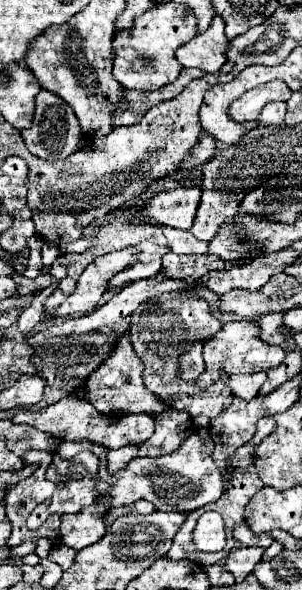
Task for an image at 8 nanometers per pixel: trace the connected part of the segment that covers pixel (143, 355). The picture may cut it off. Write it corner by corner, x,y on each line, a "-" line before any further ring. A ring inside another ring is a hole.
192,291
154,295
148,301
140,303
138,309
130,315
130,341
138,359
144,363
144,383
146,387
150,387
150,391
158,393
168,407
186,411
190,417
206,415
214,419
220,415
222,403
230,395
230,389
226,389
226,381
218,381
218,385
212,385
206,391
198,391
194,389
194,381
184,381
178,377
180,353
184,353
198,337
214,337
220,327
222,323
210,315
206,299
-
184,343
188,343
188,347
184,347

